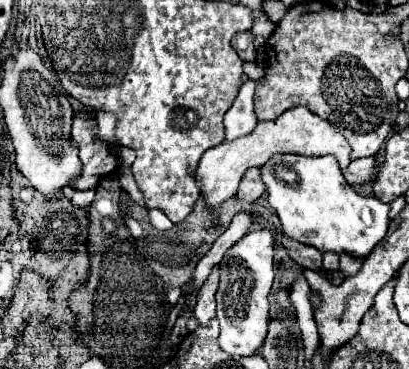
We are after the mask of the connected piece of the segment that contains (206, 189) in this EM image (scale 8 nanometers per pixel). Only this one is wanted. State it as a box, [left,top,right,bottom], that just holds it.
[197,107,351,207]

